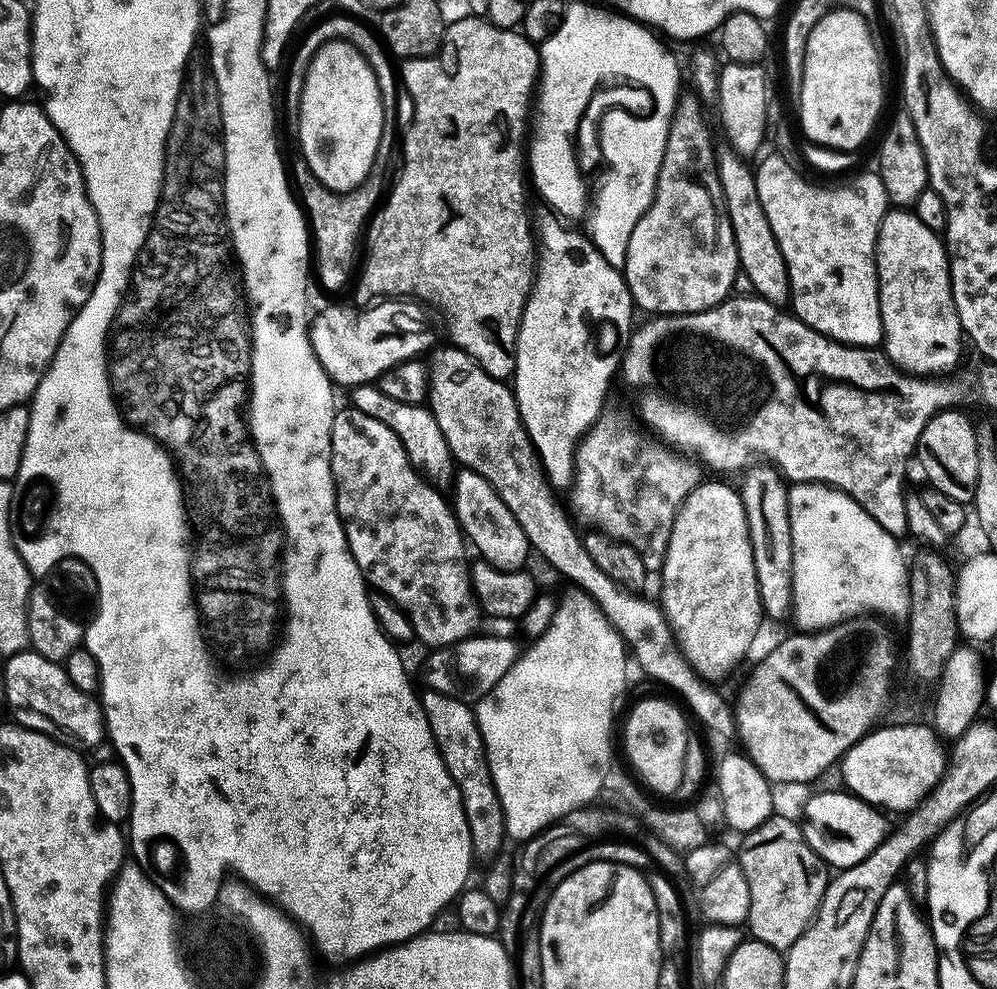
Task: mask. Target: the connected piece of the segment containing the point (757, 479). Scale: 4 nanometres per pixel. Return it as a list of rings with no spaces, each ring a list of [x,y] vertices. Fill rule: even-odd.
[[[770,466],[751,467],[744,480],[744,485],[739,485],[740,500],[744,503],[746,514],[746,526],[750,534],[750,546],[754,554],[754,570],[758,578],[758,594],[760,604],[764,607],[764,616],[772,620],[789,619],[793,611],[792,604],[792,567],[794,566],[794,546],[790,534],[790,514],[788,513],[788,490],[789,485],[783,476]]]

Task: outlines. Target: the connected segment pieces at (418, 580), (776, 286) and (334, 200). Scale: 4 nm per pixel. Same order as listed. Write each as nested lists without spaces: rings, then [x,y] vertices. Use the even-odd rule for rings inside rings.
[[[345,406],[337,411],[330,430],[330,458],[332,459],[332,477],[336,487],[336,509],[340,515],[340,521],[344,524],[344,536],[348,539],[348,550],[351,552],[354,562],[358,562],[360,571],[364,573],[365,581],[375,591],[389,596],[408,615],[415,639],[429,644],[427,646],[429,649],[446,648],[457,644],[459,640],[467,640],[477,631],[476,623],[482,620],[482,613],[480,605],[473,596],[472,584],[469,581],[470,560],[464,557],[466,537],[460,530],[460,523],[456,521],[456,513],[452,511],[451,503],[445,497],[443,500],[436,493],[439,491],[412,465],[398,434],[394,434],[394,430],[390,430],[390,426],[378,422],[378,418],[370,418],[370,414],[362,414],[362,410],[357,408]]]
[[[731,146],[717,147],[716,151],[716,173],[718,182],[722,186],[722,194],[726,202],[726,210],[730,218],[730,226],[734,230],[734,242],[740,259],[739,271],[752,283],[751,291],[761,300],[768,300],[771,304],[784,306],[789,303],[790,293],[788,291],[788,271],[786,262],[782,258],[782,250],[778,250],[778,242],[774,238],[774,230],[770,230],[770,221],[766,219],[766,210],[762,210],[762,202],[758,202],[758,186],[756,185],[756,173],[753,165],[745,157],[741,156]]]
[[[378,152],[370,174],[353,192],[337,194],[325,191],[324,196],[316,196],[316,191],[318,191],[316,176],[303,157],[296,156],[293,162],[292,160],[290,162],[290,176],[294,181],[295,191],[302,201],[302,207],[310,225],[310,240],[314,245],[314,272],[315,275],[316,272],[320,275],[321,286],[329,288],[332,292],[338,291],[348,279],[349,281],[353,279],[354,269],[352,267],[348,264],[332,264],[332,260],[348,260],[348,256],[358,256],[358,246],[360,244],[361,247],[366,225],[386,188],[384,167],[390,163],[393,156],[394,152]],[[324,260],[328,260],[328,264],[324,264]]]

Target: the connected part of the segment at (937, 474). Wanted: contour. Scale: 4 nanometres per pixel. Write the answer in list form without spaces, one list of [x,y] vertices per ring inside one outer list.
[[[945,410],[932,416],[922,430],[915,455],[920,456],[920,464],[928,475],[927,483],[931,487],[942,490],[942,494],[954,498],[959,504],[967,505],[974,498],[978,482],[980,441],[978,432],[972,429],[971,422],[962,413],[960,410]]]

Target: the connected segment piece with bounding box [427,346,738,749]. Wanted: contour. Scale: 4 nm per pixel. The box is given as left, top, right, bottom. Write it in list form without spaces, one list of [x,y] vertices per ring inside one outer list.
[[[447,346],[448,348],[440,348],[437,347],[435,351],[431,353],[432,360],[430,359],[430,389],[428,391],[428,399],[427,403],[430,405],[432,413],[434,414],[434,418],[438,422],[438,426],[442,426],[442,434],[446,438],[446,442],[448,443],[448,449],[452,451],[452,458],[453,461],[457,465],[469,468],[470,470],[474,470],[478,474],[482,474],[482,478],[486,480],[490,484],[490,486],[496,488],[497,492],[500,493],[500,496],[503,502],[510,508],[510,512],[513,514],[514,518],[517,519],[518,525],[521,526],[522,530],[525,532],[525,536],[528,539],[529,545],[533,549],[536,548],[540,551],[541,556],[548,562],[549,566],[553,568],[554,571],[557,572],[560,576],[565,576],[566,579],[570,580],[579,591],[586,593],[588,597],[590,597],[593,602],[596,603],[597,606],[601,610],[604,611],[604,617],[608,619],[610,623],[612,623],[612,627],[616,629],[617,632],[620,633],[620,637],[624,639],[625,645],[630,649],[631,655],[634,657],[635,663],[636,660],[640,663],[640,668],[642,671],[645,672],[646,675],[649,676],[652,680],[657,680],[660,684],[665,684],[668,688],[673,688],[674,691],[677,692],[678,695],[681,696],[682,699],[688,703],[687,711],[691,713],[693,712],[696,715],[696,720],[698,723],[704,727],[703,735],[706,737],[707,743],[709,745],[712,744],[716,748],[723,749],[725,746],[723,744],[728,744],[737,739],[738,733],[736,731],[736,717],[734,715],[734,708],[733,705],[730,703],[727,704],[726,701],[723,700],[722,697],[719,696],[718,693],[715,692],[714,689],[711,688],[709,681],[705,679],[705,677],[701,676],[700,673],[696,672],[692,668],[692,664],[687,658],[684,656],[684,651],[680,648],[680,643],[676,641],[676,635],[672,633],[672,628],[668,625],[668,617],[664,615],[661,605],[659,603],[651,604],[648,600],[643,600],[640,596],[631,596],[629,589],[627,587],[615,584],[614,581],[607,576],[601,569],[596,565],[594,562],[594,558],[590,558],[590,554],[586,554],[586,546],[584,545],[581,533],[578,531],[575,532],[572,529],[572,524],[568,521],[568,516],[564,513],[564,508],[562,505],[556,502],[556,495],[551,489],[546,481],[544,474],[541,472],[541,467],[539,465],[539,461],[535,457],[535,453],[532,450],[532,443],[528,438],[528,432],[524,428],[524,423],[522,422],[522,418],[520,417],[520,411],[516,408],[516,393],[513,391],[511,387],[503,380],[495,380],[493,376],[490,374],[486,374],[486,370],[482,370],[482,366],[474,359],[472,356],[468,356],[463,352],[462,349],[455,347],[455,346]]]

